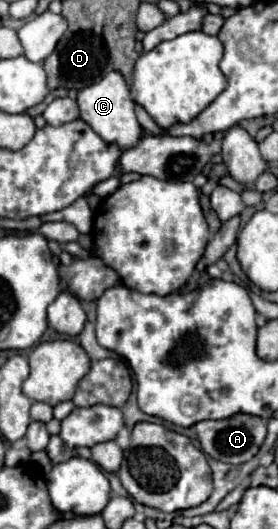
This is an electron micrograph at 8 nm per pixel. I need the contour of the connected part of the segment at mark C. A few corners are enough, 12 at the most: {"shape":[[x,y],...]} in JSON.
{"shape":[[120,71],[78,91],[80,119],[126,151],[140,141]]}

